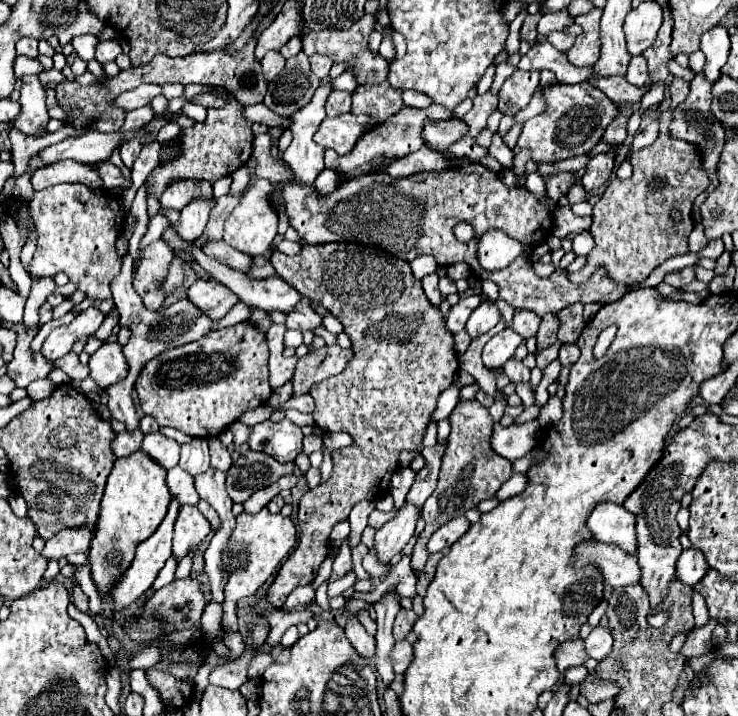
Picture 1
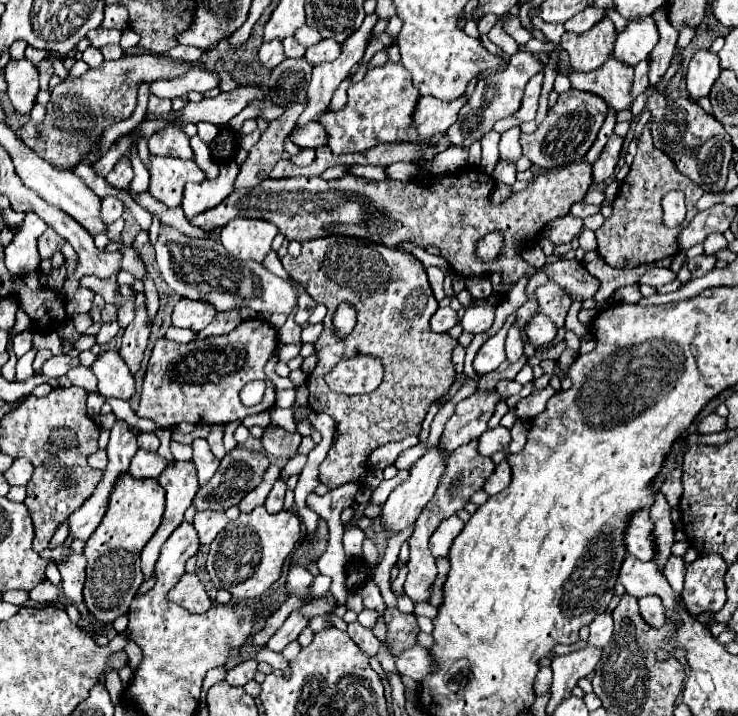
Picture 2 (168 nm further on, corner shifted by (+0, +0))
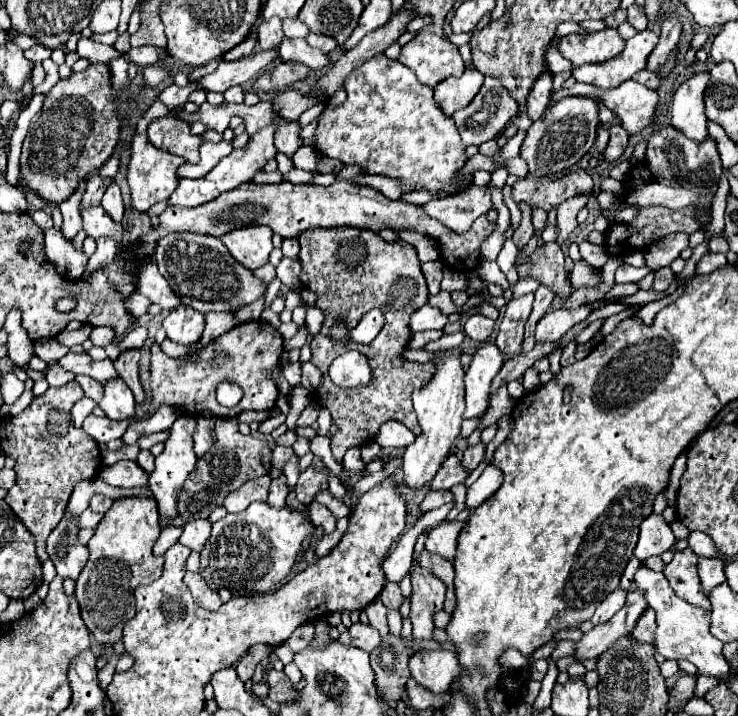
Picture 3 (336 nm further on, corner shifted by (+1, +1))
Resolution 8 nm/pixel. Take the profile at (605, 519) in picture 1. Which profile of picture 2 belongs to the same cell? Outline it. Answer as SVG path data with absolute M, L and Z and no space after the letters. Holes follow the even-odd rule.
M639 511L631 517L631 523L625 533L625 545L631 555L641 561L653 561L655 557L655 537L653 537L653 521L649 511Z

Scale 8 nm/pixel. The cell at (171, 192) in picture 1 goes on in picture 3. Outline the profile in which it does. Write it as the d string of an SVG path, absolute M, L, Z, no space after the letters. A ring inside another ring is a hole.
M136 134L130 144L130 164L128 164L128 184L132 190L132 206L138 212L146 212L150 206L158 202L166 202L178 186L178 180L180 180L178 168L182 164L184 160L180 160L178 156L172 156L164 150L154 148L146 136Z

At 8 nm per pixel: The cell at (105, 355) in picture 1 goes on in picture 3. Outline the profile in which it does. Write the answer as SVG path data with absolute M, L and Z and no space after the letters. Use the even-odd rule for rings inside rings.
M118 376L114 380L108 380L108 384L104 384L104 398L98 404L108 418L112 420L124 420L128 416L134 416L134 394L132 390L124 384L124 380L120 380Z

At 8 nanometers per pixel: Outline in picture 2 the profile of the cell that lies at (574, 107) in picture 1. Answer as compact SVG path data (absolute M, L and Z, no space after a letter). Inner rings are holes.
M569 89L559 95L557 103L549 109L547 117L539 123L537 131L531 135L521 135L521 147L523 155L537 165L539 169L555 169L561 165L569 165L573 161L581 161L587 151L591 149L605 117L607 117L607 105L601 101L601 97L577 89Z

